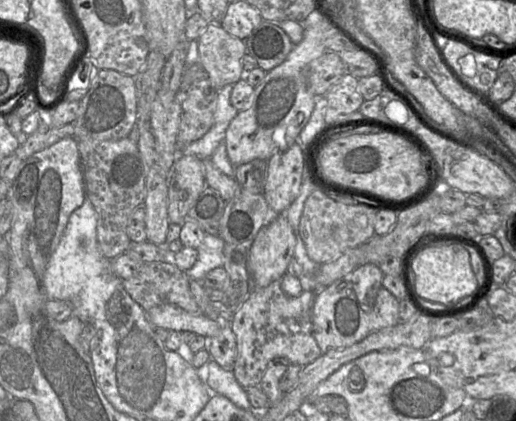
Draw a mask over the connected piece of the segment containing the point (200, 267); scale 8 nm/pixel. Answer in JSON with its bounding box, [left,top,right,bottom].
[186,233,225,284]

